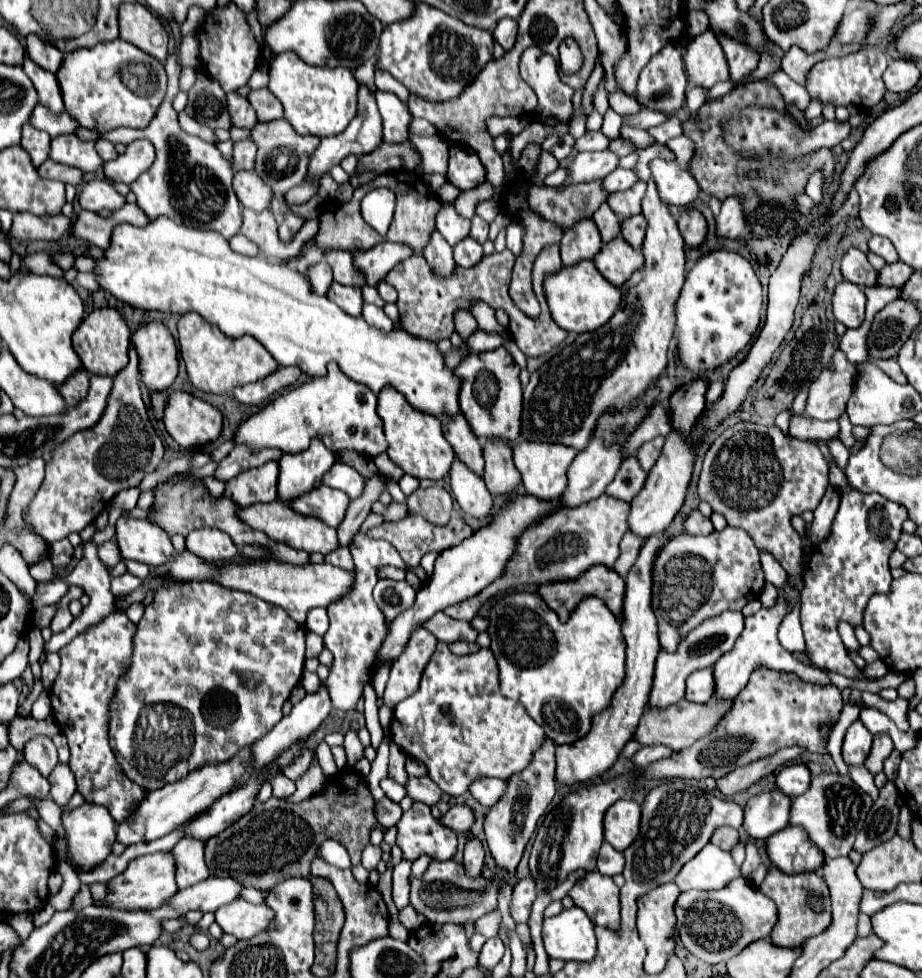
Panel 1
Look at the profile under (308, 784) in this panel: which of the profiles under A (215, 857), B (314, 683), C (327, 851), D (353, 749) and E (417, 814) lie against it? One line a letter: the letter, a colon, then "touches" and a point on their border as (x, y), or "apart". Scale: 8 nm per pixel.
A: touches (310, 795)
B: apart
C: apart
D: apart
E: apart

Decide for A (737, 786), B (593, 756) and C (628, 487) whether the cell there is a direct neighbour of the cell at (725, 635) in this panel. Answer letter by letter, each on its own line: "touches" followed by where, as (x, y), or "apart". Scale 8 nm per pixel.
A: apart
B: touches (652, 679)
C: apart

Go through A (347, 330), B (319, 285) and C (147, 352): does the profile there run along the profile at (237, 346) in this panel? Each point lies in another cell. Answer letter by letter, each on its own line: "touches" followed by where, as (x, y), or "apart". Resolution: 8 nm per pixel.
A: touches (230, 335)
B: apart
C: touches (178, 349)

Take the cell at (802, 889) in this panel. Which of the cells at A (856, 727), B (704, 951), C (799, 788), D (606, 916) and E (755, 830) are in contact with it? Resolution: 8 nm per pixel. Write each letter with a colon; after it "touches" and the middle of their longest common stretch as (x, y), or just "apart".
A: apart
B: touches (775, 905)
C: apart
D: apart
E: apart

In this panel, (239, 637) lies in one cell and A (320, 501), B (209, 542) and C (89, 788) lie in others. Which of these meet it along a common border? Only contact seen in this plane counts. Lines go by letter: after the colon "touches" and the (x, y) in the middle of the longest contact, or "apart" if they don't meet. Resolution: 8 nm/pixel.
A: apart
B: apart
C: touches (108, 719)

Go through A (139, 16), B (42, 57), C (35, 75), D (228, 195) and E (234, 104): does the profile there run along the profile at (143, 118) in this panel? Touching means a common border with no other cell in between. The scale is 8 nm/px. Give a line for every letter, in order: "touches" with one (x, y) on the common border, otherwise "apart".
A: touches (141, 49)
B: touches (60, 63)
C: touches (60, 91)
D: touches (151, 118)
E: apart

